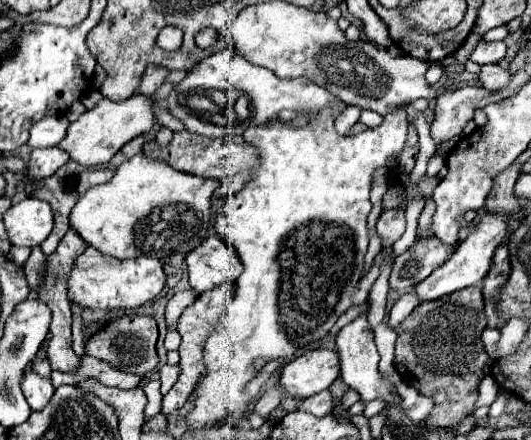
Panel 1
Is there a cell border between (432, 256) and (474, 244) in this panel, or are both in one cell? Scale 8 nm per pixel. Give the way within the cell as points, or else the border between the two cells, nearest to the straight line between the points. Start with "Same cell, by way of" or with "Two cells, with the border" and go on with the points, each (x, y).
Two cells, with the border (411, 291), (413, 287), (422, 283), (427, 277), (430, 277), (435, 269), (443, 265), (451, 257), (452, 252), (455, 252), (456, 246)

